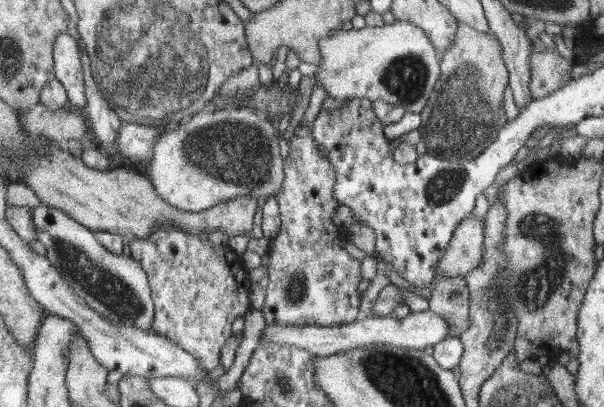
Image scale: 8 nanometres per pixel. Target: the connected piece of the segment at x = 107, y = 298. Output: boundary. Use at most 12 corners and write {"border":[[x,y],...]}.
{"border":[[33,209],[70,288],[118,326],[152,330],[145,270],[61,210]]}

